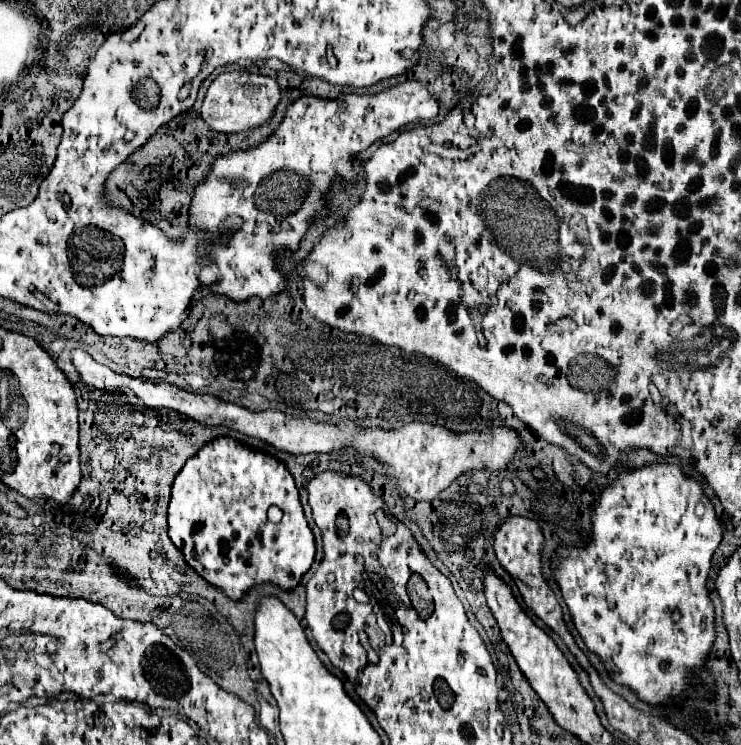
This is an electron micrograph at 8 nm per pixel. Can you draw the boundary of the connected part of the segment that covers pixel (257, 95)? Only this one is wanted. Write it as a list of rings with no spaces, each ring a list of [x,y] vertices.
[[[224,72],[210,84],[200,114],[206,120],[206,124],[216,132],[244,132],[254,126],[266,124],[278,100],[280,88],[276,80],[250,72]]]

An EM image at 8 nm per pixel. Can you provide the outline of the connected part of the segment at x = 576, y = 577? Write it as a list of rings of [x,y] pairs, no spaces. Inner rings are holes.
[[[652,464],[646,468],[640,468],[638,472],[628,472],[618,476],[618,480],[614,482],[614,486],[606,488],[602,492],[602,496],[596,500],[594,506],[594,514],[592,514],[592,524],[594,524],[594,540],[590,546],[586,546],[584,550],[574,550],[570,548],[570,556],[566,556],[566,560],[562,560],[562,572],[558,572],[558,584],[562,588],[562,596],[564,602],[568,604],[568,610],[572,614],[572,620],[580,632],[580,636],[584,638],[586,646],[590,652],[598,654],[602,658],[602,662],[606,666],[610,666],[610,670],[614,670],[614,680],[620,684],[628,684],[632,690],[636,690],[640,694],[642,700],[650,702],[650,704],[666,704],[666,702],[682,702],[684,700],[684,692],[694,684],[694,682],[704,682],[704,684],[714,684],[712,676],[706,672],[704,668],[704,658],[710,652],[710,646],[714,642],[714,606],[710,600],[710,594],[706,590],[706,578],[708,578],[708,570],[710,570],[710,560],[714,550],[718,548],[720,540],[722,540],[722,528],[720,522],[716,518],[714,506],[710,504],[710,500],[704,496],[702,484],[694,478],[686,478],[682,468],[676,464]],[[681,613],[681,619],[676,622],[674,614]]]

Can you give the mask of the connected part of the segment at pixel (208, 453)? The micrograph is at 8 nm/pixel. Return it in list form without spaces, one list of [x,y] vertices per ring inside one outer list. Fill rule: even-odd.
[[[234,438],[210,440],[210,444],[204,444],[192,458],[188,458],[176,474],[168,507],[168,534],[176,548],[182,550],[186,562],[232,600],[238,600],[260,582],[274,582],[284,590],[292,590],[310,570],[316,554],[314,534],[306,522],[290,470],[272,454],[254,450]],[[272,504],[280,506],[284,512],[278,524],[268,520],[268,508]]]

